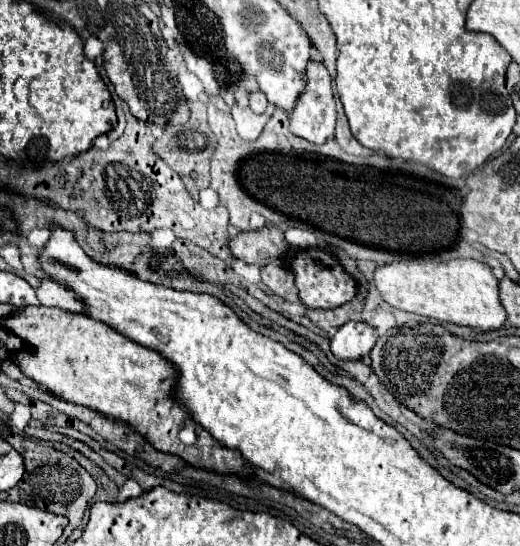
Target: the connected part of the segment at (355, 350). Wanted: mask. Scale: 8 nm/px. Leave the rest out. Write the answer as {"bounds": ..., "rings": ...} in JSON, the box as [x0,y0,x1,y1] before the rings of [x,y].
{"bounds":[330,321,378,359],"rings":[[[348,321],[336,331],[330,341],[330,347],[338,359],[360,359],[370,353],[376,339],[378,333],[372,325],[364,321]]]}

